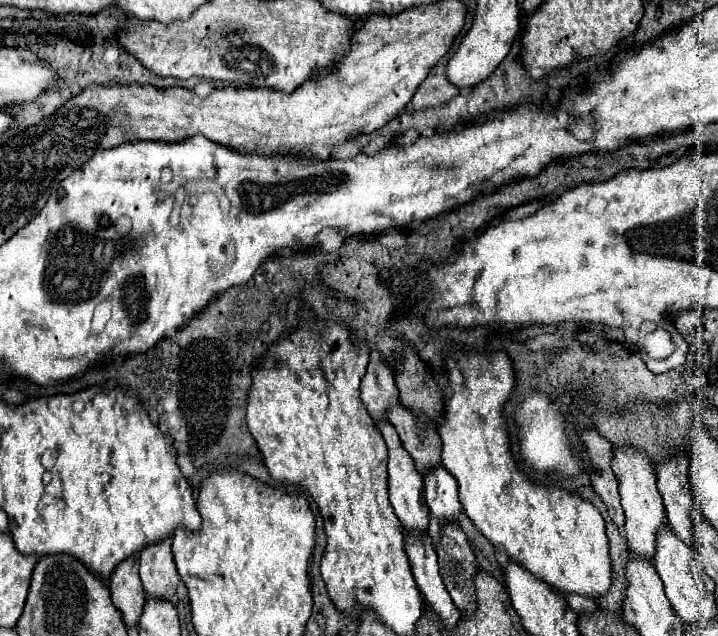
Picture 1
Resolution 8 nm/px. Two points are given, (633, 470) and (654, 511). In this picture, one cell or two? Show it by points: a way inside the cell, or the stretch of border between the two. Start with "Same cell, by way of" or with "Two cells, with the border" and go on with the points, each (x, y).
Same cell, by way of (630, 481), (637, 508)

